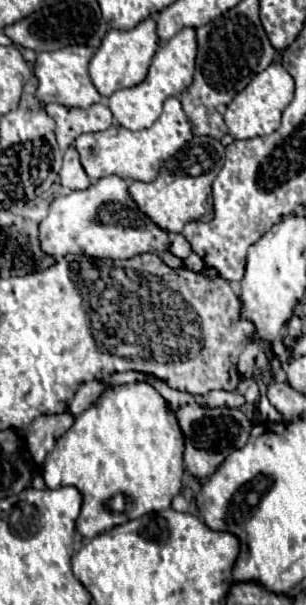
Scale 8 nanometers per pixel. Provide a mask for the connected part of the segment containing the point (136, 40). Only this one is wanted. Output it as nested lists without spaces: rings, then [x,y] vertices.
[[[151,17],[143,19],[139,25],[135,25],[129,31],[119,31],[119,29],[109,29],[95,51],[91,63],[89,63],[89,75],[93,85],[103,97],[109,97],[113,91],[119,91],[121,87],[133,87],[145,79],[149,63],[159,47],[159,37],[155,31],[155,21]]]

